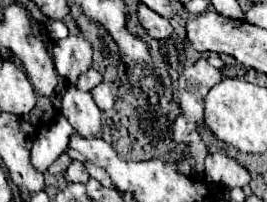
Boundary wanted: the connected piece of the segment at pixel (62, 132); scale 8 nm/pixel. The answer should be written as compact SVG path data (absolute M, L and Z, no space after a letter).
M56 115L46 127L42 127L32 145L32 165L46 173L46 169L68 149L70 137L76 129L62 117Z

